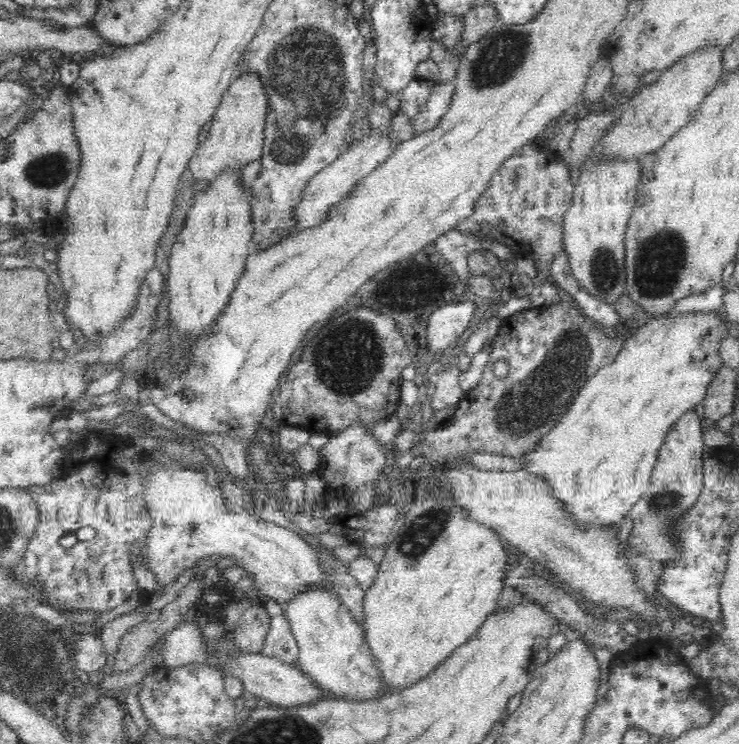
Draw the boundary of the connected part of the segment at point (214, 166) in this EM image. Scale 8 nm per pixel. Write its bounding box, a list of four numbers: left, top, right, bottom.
[187,69,270,180]

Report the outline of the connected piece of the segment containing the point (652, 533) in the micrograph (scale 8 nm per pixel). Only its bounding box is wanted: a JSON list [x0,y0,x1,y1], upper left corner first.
[628,411,706,570]

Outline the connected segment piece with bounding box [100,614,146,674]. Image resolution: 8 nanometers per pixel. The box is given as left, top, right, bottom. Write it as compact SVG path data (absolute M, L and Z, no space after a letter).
M124 614L114 619L112 622L107 623L101 629L100 639L102 641L102 647L106 652L106 666L105 673L115 672L115 663L117 658L117 652L119 649L120 637L126 632L126 629L133 625L135 622L141 621L146 615Z

